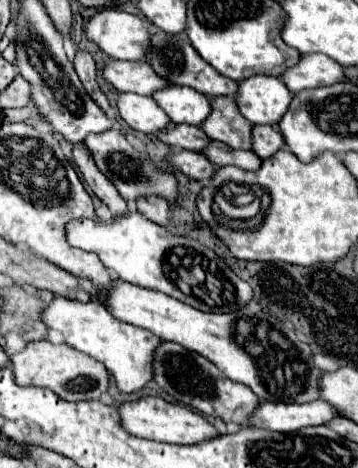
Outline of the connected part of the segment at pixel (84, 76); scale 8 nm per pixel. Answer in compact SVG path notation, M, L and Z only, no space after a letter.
M78 50L76 58L74 58L74 68L76 68L76 74L82 80L86 92L100 104L102 110L108 110L108 98L102 94L98 80L96 80L98 70L96 70L96 62L94 62L92 54L86 50Z

